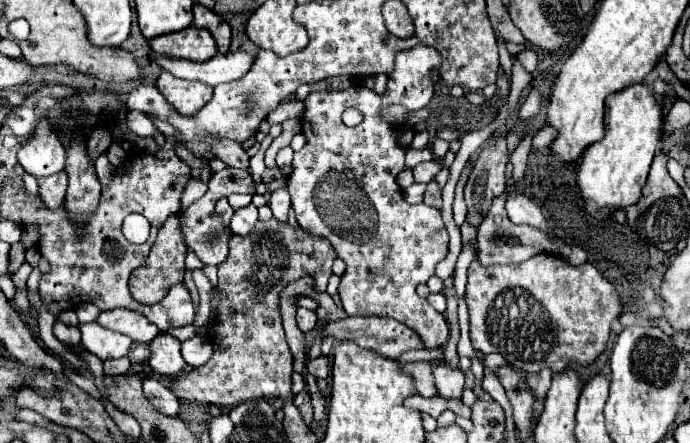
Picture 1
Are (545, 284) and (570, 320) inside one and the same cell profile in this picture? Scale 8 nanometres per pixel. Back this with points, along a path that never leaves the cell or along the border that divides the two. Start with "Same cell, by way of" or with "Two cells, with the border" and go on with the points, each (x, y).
Same cell, by way of (551, 305)

